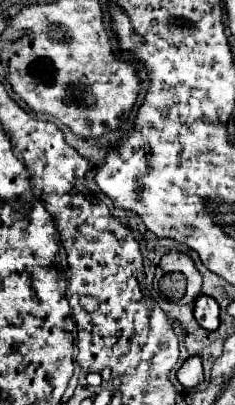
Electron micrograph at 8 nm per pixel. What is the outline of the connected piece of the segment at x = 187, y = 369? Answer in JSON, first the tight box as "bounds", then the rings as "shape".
{"bounds":[177,355,205,389],"shape":[[[195,355],[195,357],[189,357],[189,359],[181,365],[181,369],[177,371],[177,379],[179,379],[179,383],[181,383],[183,387],[187,387],[187,389],[193,389],[193,387],[197,387],[199,383],[203,383],[205,375],[203,375],[201,359],[199,359],[197,355]]]}

